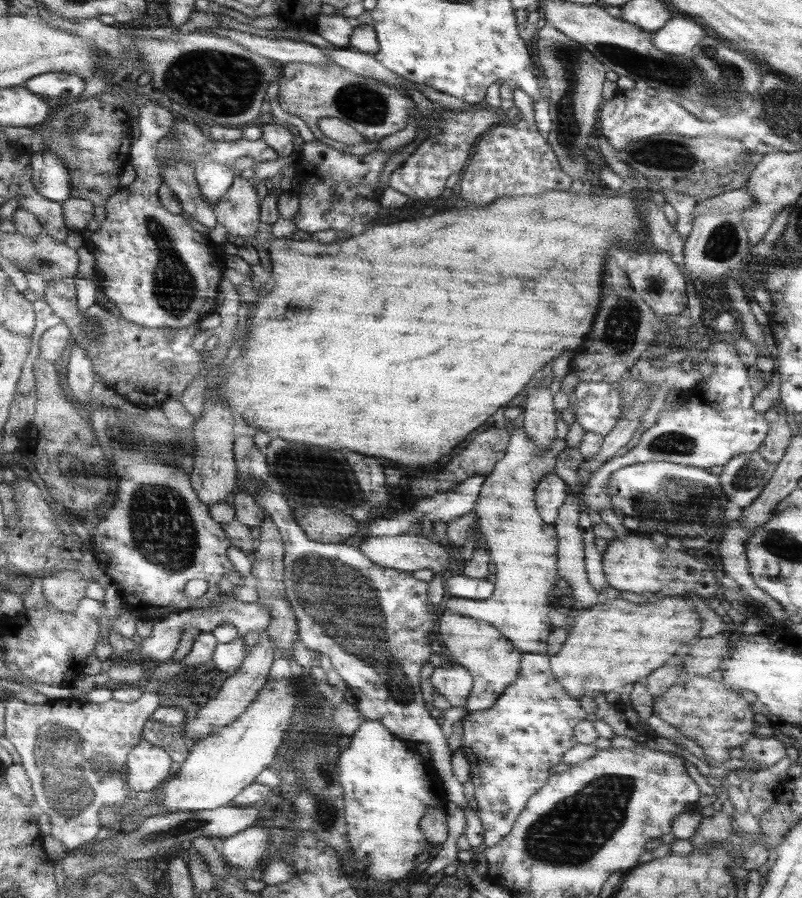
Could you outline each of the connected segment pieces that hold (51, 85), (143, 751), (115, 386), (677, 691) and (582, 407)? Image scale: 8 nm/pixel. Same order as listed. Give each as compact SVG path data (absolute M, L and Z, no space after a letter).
M61 71L31 77L25 86L42 97L61 98L61 96L82 96L87 82L77 73Z
M143 739L131 751L129 768L129 787L135 792L151 792L161 786L171 776L173 760L165 748L151 744Z
M55 278L47 282L44 300L65 321L72 333L73 345L87 350L95 363L96 375L111 385L113 391L139 407L161 410L161 404L177 401L201 370L201 354L193 348L193 338L202 330L201 322L174 330L172 337L163 330L149 329L123 318L121 313L111 314L103 306L81 312L77 300L76 279Z
M693 677L685 683L675 683L667 687L663 693L652 702L652 714L673 726L679 734L693 740L703 756L712 762L725 762L729 759L729 748L743 746L753 737L753 713L749 703L727 689L721 681L708 677Z
M617 381L613 383L577 383L575 390L575 420L584 432L603 438L617 422L622 410L622 394Z

